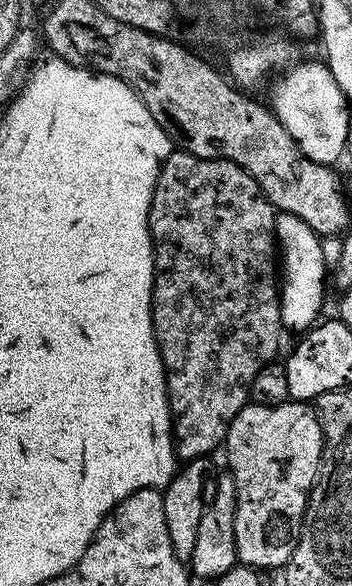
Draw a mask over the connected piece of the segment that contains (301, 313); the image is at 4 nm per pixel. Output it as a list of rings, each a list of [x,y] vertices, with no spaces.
[[[280,212],[276,216],[276,237],[281,253],[281,320],[288,331],[306,332],[316,325],[320,317],[323,281],[329,278],[329,267],[322,255],[321,238],[305,220]]]

